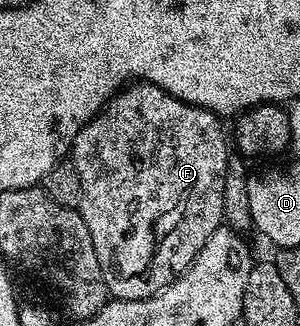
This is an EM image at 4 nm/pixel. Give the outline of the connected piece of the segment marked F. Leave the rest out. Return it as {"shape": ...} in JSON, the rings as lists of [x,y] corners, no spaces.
{"shape":[[[148,89],[147,106],[143,114],[136,118],[119,118],[114,122],[111,118],[100,117],[99,130],[84,128],[73,140],[69,154],[73,159],[77,172],[83,181],[81,213],[89,232],[93,236],[93,244],[97,248],[97,256],[103,261],[103,268],[108,277],[108,291],[116,299],[149,298],[166,289],[184,271],[189,270],[191,263],[205,248],[206,242],[214,236],[214,232],[223,221],[223,193],[227,190],[227,138],[223,135],[220,115],[212,110],[204,110],[202,106],[194,106],[192,102],[183,102],[167,90]]]}

